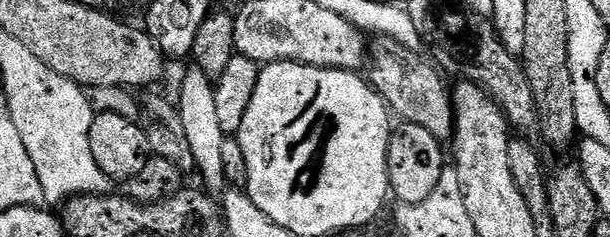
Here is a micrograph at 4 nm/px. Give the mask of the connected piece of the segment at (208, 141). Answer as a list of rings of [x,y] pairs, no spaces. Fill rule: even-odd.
[[[190,67],[190,70],[182,77],[182,90],[178,93],[178,99],[176,98],[176,106],[180,113],[181,122],[184,123],[182,138],[188,143],[190,153],[194,156],[194,169],[202,176],[203,183],[201,182],[201,184],[211,194],[218,195],[228,185],[223,158],[223,148],[228,133],[220,123],[220,118],[216,112],[214,86],[212,78],[204,75],[204,71]]]

